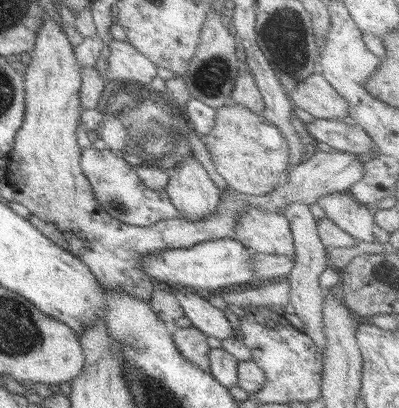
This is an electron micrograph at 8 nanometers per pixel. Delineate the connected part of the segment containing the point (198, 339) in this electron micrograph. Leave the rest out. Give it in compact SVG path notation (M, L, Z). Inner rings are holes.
M193 325L187 328L178 328L171 334L171 340L175 348L179 350L179 356L183 360L191 361L195 366L210 372L209 344L207 336Z

